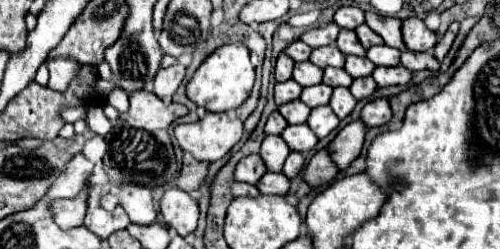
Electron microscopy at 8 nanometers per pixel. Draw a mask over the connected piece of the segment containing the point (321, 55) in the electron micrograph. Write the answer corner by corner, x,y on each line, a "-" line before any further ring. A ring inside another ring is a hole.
329,44
329,46
321,46
321,48
315,48
311,52
311,58
309,58
315,66
319,68
327,68
327,66
335,66
335,68
343,68
343,62
345,62
345,56
341,54
341,50
335,46
335,44

